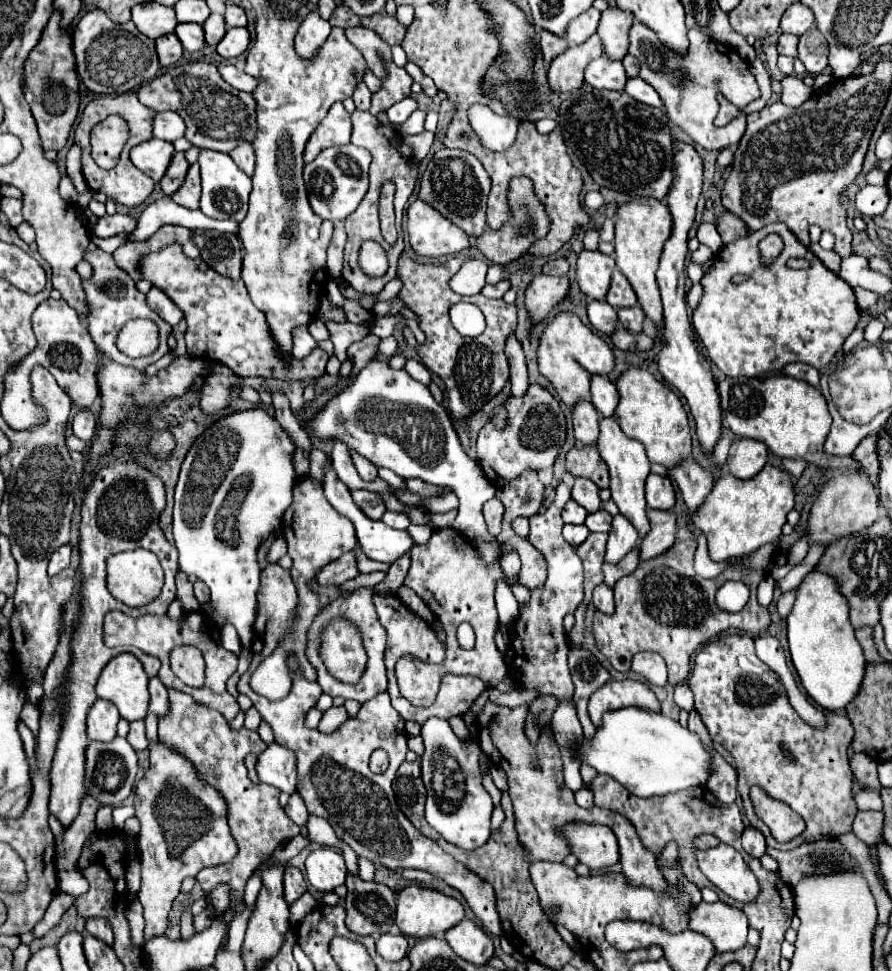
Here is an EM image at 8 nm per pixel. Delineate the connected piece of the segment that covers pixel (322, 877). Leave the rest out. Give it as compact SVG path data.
M331 847L315 849L307 857L305 867L307 867L309 883L321 893L329 893L335 887L343 885L345 877L347 877L347 867L345 867L343 855Z

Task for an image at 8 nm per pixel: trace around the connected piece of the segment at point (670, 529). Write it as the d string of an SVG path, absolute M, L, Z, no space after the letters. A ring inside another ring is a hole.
M647 509L647 517L651 521L651 531L645 539L641 539L641 559L653 559L665 549L671 549L677 533L673 511Z

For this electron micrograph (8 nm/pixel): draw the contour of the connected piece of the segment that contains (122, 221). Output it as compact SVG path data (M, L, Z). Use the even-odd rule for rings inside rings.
M115 213L115 215L105 215L95 223L93 225L93 235L95 237L113 237L117 233L133 231L133 229L135 229L135 219L133 217Z

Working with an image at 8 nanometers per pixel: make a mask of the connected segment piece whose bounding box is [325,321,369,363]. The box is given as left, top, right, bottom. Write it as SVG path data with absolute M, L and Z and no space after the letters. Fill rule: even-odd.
M327 321L325 323L329 333L331 333L331 341L335 345L335 355L337 359L343 363L347 359L347 347L355 341L361 341L367 333L369 333L369 327L365 325L355 325L355 323L333 323L333 321Z

